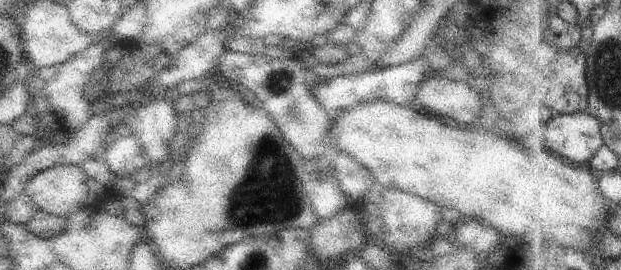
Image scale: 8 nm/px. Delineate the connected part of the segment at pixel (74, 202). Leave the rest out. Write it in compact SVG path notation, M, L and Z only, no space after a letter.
M55 165L31 178L25 193L45 213L68 218L87 205L87 174L77 165Z

